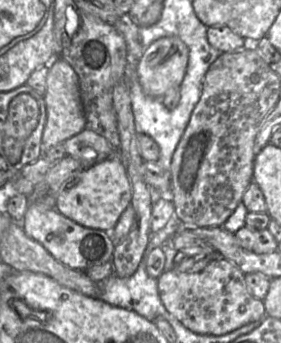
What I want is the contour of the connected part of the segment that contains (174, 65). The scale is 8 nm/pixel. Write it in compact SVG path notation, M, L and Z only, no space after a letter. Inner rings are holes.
M162 37L154 41L134 65L134 73L143 91L162 99L169 89L180 87L188 56L188 47L178 37Z

